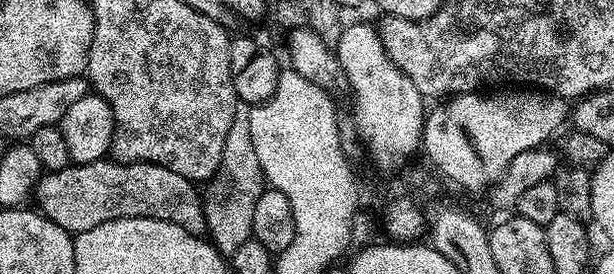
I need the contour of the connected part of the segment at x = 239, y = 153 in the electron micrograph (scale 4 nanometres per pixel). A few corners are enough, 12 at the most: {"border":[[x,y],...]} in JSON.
{"border":[[238,103],[224,145],[231,182],[208,199],[210,241],[231,258],[253,235],[265,181],[251,143],[252,107]]}

